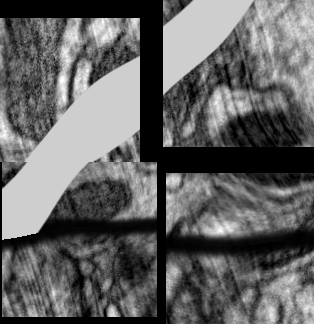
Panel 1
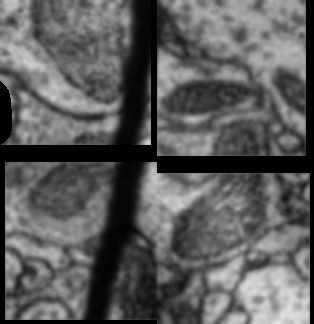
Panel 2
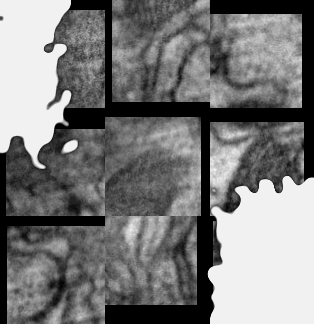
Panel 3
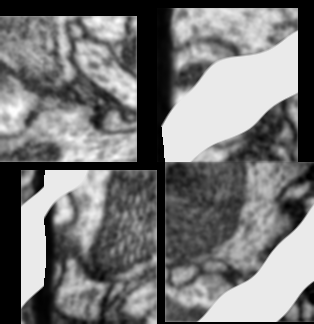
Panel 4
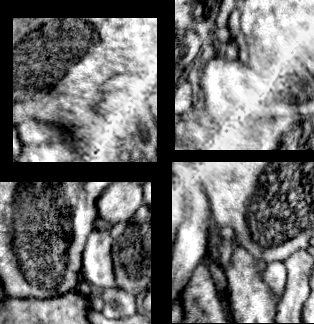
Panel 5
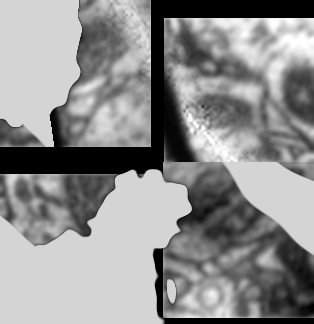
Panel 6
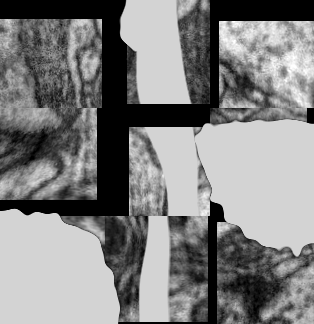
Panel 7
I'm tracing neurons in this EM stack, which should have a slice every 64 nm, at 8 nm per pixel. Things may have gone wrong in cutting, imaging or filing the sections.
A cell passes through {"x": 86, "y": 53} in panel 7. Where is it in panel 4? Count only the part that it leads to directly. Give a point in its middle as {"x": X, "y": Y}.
{"x": 115, "y": 81}

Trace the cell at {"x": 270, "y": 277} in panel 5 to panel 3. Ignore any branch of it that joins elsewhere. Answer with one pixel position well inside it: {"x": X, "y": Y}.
{"x": 153, "y": 51}

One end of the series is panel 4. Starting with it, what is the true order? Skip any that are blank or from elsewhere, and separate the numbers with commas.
4, 3, 5, 1, 2, 6, 7

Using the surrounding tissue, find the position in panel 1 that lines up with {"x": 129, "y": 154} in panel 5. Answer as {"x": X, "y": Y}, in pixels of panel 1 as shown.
{"x": 109, "y": 291}

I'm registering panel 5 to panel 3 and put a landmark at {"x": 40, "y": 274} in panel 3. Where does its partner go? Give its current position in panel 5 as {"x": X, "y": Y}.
{"x": 142, "y": 33}

